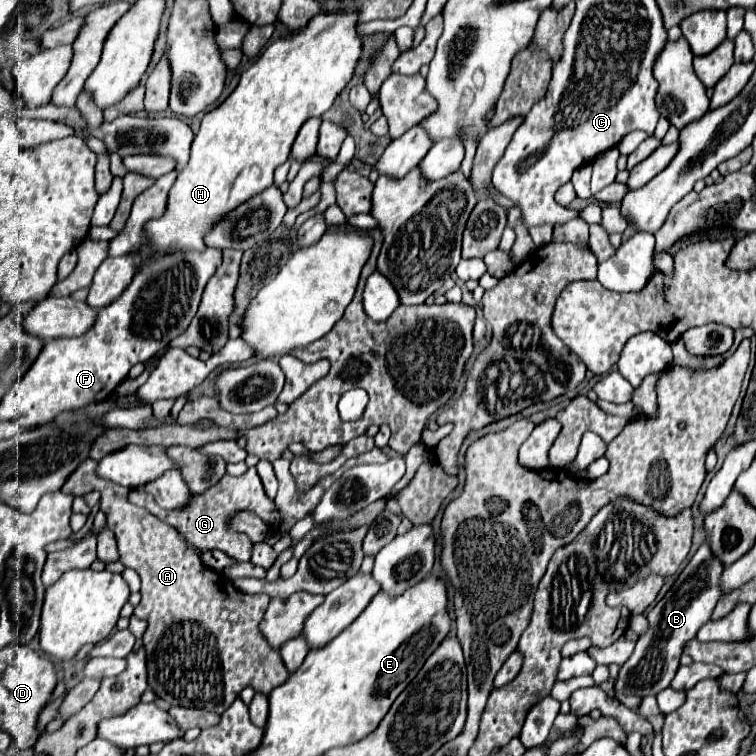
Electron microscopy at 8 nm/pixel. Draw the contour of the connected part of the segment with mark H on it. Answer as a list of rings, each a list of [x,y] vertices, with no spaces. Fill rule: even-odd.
[[[350,13],[312,17],[302,33],[292,35],[292,39],[270,43],[260,59],[242,73],[238,87],[224,99],[224,103],[204,115],[200,131],[192,141],[190,161],[186,169],[178,173],[178,179],[168,193],[164,215],[146,221],[146,243],[142,243],[130,255],[140,257],[142,265],[152,257],[170,251],[204,251],[204,235],[210,233],[218,221],[222,221],[240,203],[248,201],[248,197],[256,197],[256,193],[262,193],[274,183],[274,169],[288,159],[290,147],[302,123],[308,117],[320,117],[332,107],[336,95],[344,89],[354,73],[356,61],[360,57],[360,45],[362,39],[356,33],[356,15]]]

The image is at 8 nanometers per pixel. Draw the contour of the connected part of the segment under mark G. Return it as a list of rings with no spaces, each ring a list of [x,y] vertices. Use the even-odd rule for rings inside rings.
[[[250,467],[244,475],[240,477],[232,477],[232,475],[224,475],[212,489],[206,489],[200,495],[192,493],[192,501],[188,505],[184,505],[184,509],[174,509],[172,513],[168,513],[166,509],[160,509],[160,505],[156,505],[156,499],[148,493],[144,493],[142,489],[132,489],[130,491],[130,501],[134,505],[146,507],[150,513],[154,513],[158,519],[162,519],[164,523],[172,525],[174,529],[178,529],[192,545],[200,547],[200,549],[220,549],[226,555],[238,559],[238,561],[250,561],[250,553],[252,553],[252,541],[248,539],[246,533],[232,533],[228,529],[228,517],[234,511],[242,511],[242,509],[252,509],[256,511],[258,517],[262,517],[262,521],[266,521],[268,525],[278,525],[280,523],[280,513],[274,505],[274,501],[264,493],[264,485],[260,485],[260,477],[256,473],[254,467]]]

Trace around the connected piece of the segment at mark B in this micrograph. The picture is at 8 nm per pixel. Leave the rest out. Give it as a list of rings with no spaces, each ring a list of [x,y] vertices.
[[[706,543],[700,545],[696,555],[690,559],[690,563],[684,567],[684,571],[678,575],[670,591],[646,613],[650,621],[650,629],[646,635],[642,635],[636,643],[636,649],[632,657],[620,667],[618,679],[616,679],[616,691],[628,693],[628,695],[656,695],[662,689],[666,689],[680,665],[682,647],[688,639],[694,639],[696,631],[710,619],[712,609],[716,607],[720,599],[720,573],[722,563],[716,561],[710,547]]]

